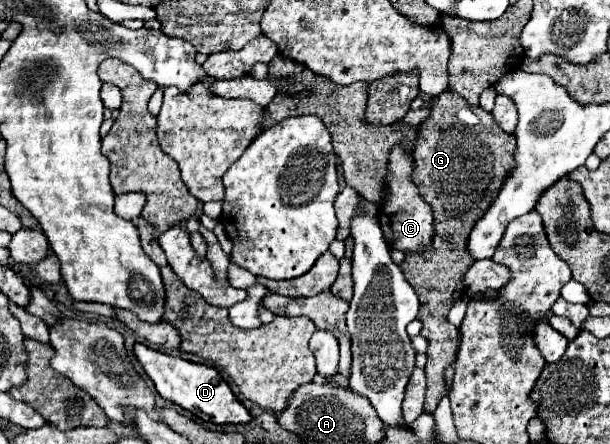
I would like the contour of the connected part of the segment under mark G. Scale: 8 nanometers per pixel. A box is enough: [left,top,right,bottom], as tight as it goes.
[401,90,515,414]

